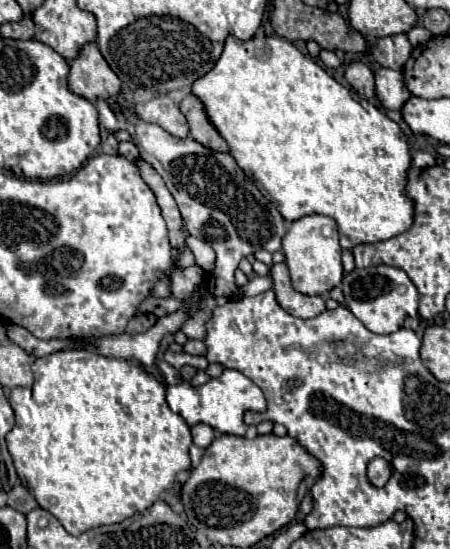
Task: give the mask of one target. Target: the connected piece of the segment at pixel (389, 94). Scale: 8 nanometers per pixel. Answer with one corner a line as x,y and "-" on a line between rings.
380,68
375,72
375,92
386,110
402,110
410,98
408,88
404,86
404,74
390,68

